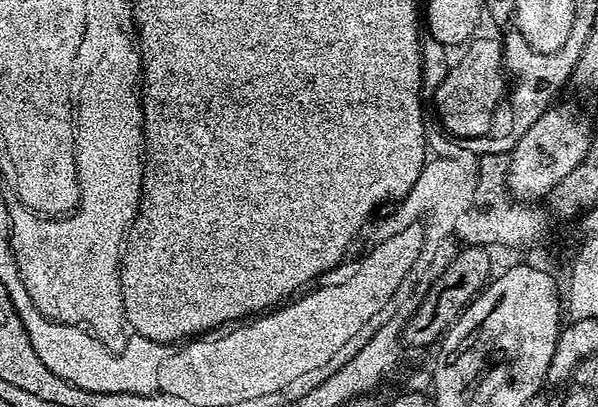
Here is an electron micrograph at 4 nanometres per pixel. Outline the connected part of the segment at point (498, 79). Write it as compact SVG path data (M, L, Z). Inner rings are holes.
M499 41L480 42L476 48L465 52L453 61L448 75L438 84L434 92L436 114L447 133L456 140L471 140L491 135L492 121L500 101L506 98L506 71L504 68L504 48Z

